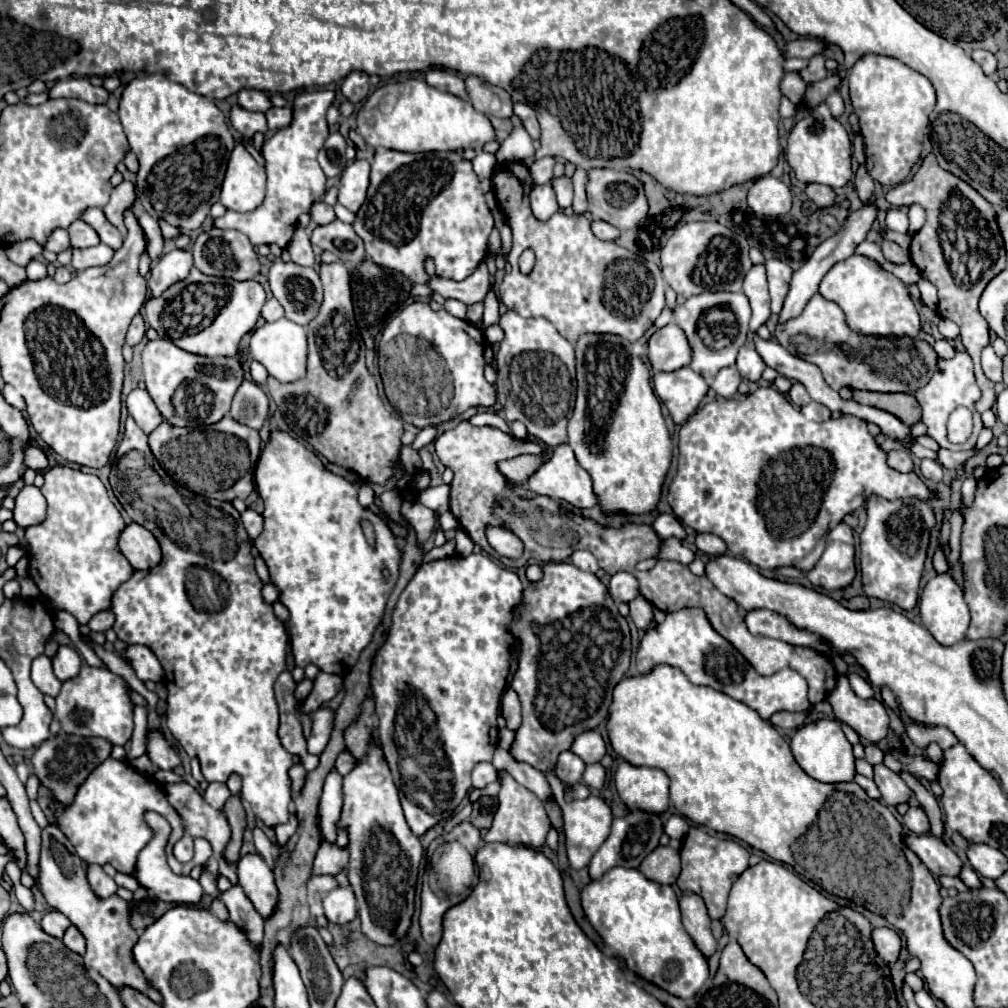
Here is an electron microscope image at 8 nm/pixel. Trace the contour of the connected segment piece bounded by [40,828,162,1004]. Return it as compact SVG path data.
M44 828L42 830L42 858L40 858L40 886L42 894L48 902L50 908L62 912L68 916L68 920L84 934L86 938L86 954L84 960L100 974L104 976L118 992L128 986L132 990L140 990L146 994L152 1002L162 1004L160 992L150 986L150 982L144 978L140 966L136 966L136 960L132 958L132 946L138 942L138 932L130 926L130 904L122 900L118 894L112 894L110 898L96 898L92 894L92 888L88 886L86 874L82 868L72 868L72 872L66 876L62 868L58 866L54 854L52 854L52 844L58 842L62 844L70 854L74 854L72 844L66 840L62 832L56 828Z

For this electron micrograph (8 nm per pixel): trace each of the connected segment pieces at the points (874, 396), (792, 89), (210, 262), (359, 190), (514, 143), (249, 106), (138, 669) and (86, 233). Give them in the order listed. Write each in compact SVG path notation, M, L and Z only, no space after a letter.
M854 390L854 400L866 406L886 410L896 418L900 418L906 426L914 426L916 422L920 422L920 404L910 394L880 394L880 392Z
M788 72L782 80L782 94L794 104L802 102L806 88L808 88L808 84L802 80L802 76L798 72Z
M212 228L210 232L200 234L194 248L192 248L192 256L194 256L194 266L202 274L208 274L208 276L232 278L232 280L242 282L242 280L252 280L260 272L260 262L258 262L258 254L256 254L254 246L238 230Z
M356 160L342 172L338 202L346 206L350 212L358 212L358 208L362 206L368 190L368 178L370 178L368 160Z
M514 126L510 136L500 144L496 158L498 158L498 162L510 162L510 160L532 158L532 154L534 154L532 138L528 136L528 132L522 126Z
M250 88L238 92L238 106L252 112L266 112L268 108L272 108L268 96L264 96L260 90L250 90Z
M134 644L134 646L128 646L126 652L122 654L122 658L130 660L136 676L146 682L146 680L152 680L152 682L162 682L164 678L164 670L158 662L158 658L152 654L152 650L148 650L146 646L140 646L140 644Z
M76 220L70 228L70 242L72 242L72 248L90 248L90 246L98 246L100 244L100 238L96 234L96 230L86 224L84 220Z

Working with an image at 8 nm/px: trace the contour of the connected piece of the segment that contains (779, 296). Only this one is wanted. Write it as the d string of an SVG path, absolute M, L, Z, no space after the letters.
M766 260L766 272L768 272L768 284L770 284L770 298L772 298L772 312L778 314L782 310L782 302L788 294L788 284L792 278L792 268L786 262L780 260Z

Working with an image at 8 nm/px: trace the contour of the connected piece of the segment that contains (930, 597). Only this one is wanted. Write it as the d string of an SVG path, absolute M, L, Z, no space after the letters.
M938 574L932 578L922 596L920 596L920 618L922 626L942 644L942 646L952 646L960 640L966 638L966 630L970 624L970 612L964 602L964 592L962 588L952 580L952 574Z

